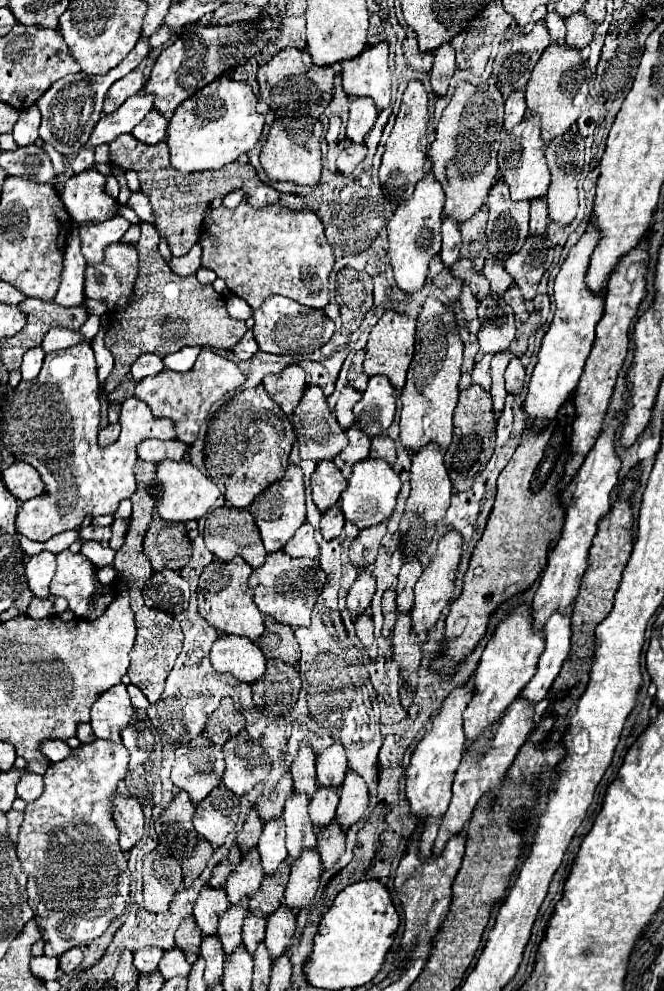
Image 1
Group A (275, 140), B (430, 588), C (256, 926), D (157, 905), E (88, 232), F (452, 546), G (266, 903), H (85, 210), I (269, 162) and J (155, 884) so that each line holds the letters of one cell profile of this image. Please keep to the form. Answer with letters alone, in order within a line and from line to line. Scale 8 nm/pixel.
A I
B F
C
D J
E
G
H

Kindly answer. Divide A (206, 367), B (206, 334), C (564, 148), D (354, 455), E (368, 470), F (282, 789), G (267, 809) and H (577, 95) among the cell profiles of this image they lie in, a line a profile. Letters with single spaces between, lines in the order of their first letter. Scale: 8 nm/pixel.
A
B
C
D
E
F G
H

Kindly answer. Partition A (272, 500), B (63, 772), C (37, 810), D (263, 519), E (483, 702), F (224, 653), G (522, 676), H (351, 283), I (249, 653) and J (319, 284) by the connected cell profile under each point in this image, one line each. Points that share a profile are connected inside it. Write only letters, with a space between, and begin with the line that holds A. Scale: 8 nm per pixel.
A D
B C
E G
F I
H
J

